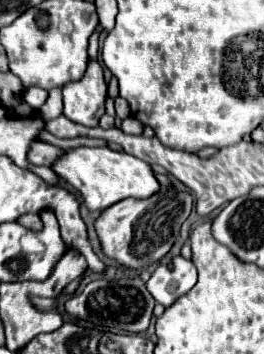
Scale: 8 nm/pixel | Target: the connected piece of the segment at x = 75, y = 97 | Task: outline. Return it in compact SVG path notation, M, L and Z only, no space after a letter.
M89 58L87 72L83 80L63 86L63 114L81 126L97 126L99 118L105 114L105 98L107 98L107 84L103 80L103 66Z

